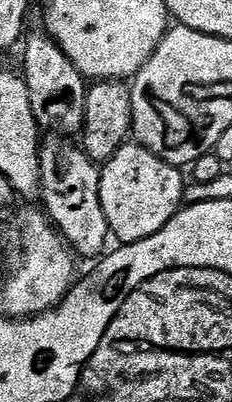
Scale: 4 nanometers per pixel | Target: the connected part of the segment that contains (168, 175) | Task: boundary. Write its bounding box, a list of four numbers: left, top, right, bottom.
[100,143,186,245]

